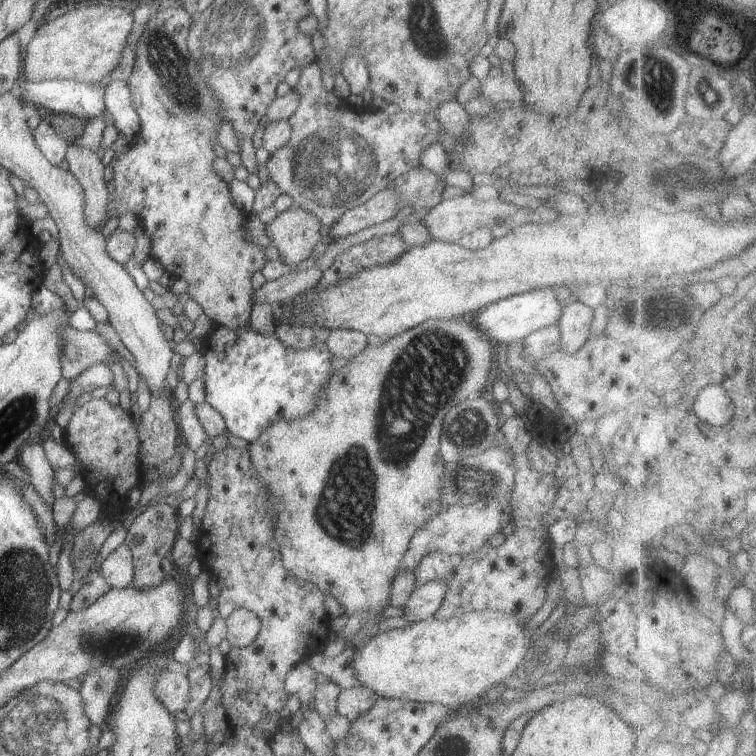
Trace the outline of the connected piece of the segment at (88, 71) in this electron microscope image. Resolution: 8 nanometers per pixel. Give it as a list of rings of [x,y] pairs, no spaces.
[[[110,5],[82,7],[51,21],[40,22],[24,52],[21,76],[25,81],[71,80],[98,83],[109,75],[122,58],[134,16],[127,10]]]

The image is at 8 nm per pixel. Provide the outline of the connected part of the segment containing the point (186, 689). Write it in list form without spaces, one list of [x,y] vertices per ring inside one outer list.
[[[166,670],[154,684],[154,696],[173,714],[184,712],[190,700],[190,683],[187,675]]]

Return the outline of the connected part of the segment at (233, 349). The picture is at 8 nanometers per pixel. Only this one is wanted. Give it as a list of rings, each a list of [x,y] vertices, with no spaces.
[[[214,325],[204,336],[203,345],[204,360],[206,360],[202,378],[206,391],[205,402],[222,414],[226,428],[232,436],[242,438],[248,443],[256,440],[259,433],[274,422],[280,422],[280,420],[290,422],[294,418],[300,418],[300,416],[304,418],[306,414],[310,414],[318,404],[322,386],[330,380],[330,376],[335,371],[332,368],[333,354],[325,343],[316,344],[308,350],[296,350],[296,348],[284,346],[275,334],[266,336],[250,326],[231,332],[225,326]]]

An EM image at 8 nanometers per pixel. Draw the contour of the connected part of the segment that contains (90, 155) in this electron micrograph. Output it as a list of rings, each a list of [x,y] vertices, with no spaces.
[[[76,143],[66,151],[67,169],[82,184],[85,192],[85,215],[90,228],[102,232],[108,211],[108,184],[104,178],[104,165],[100,156]]]

